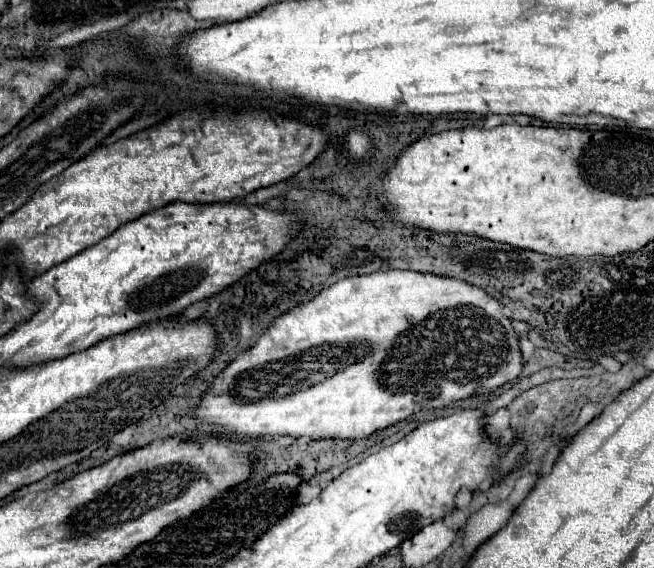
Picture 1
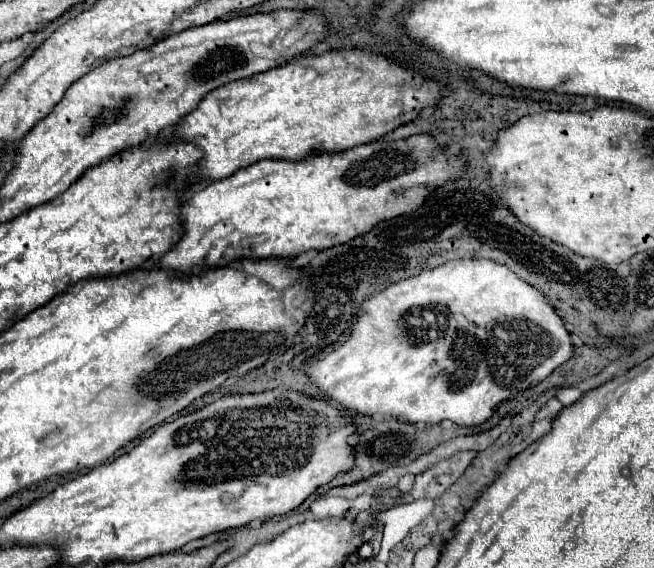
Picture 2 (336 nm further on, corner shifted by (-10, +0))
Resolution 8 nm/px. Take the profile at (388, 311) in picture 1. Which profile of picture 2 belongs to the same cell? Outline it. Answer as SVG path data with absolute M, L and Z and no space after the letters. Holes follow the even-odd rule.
M481 258L481 260L453 260L435 270L425 270L419 276L401 280L381 292L375 292L373 296L369 296L363 302L361 316L351 326L351 334L343 334L335 346L327 348L321 356L311 360L311 364L307 364L307 368L305 368L305 372L313 382L319 384L319 388L333 402L337 402L341 408L347 408L351 412L359 412L359 414L367 414L367 416L389 414L393 418L405 416L411 422L423 422L423 424L439 424L443 420L451 420L459 426L479 426L493 416L493 408L497 404L501 404L503 400L509 400L511 396L515 396L521 390L537 386L541 380L545 380L555 368L559 368L571 356L573 356L571 334L567 332L563 320L557 316L555 308L551 308L551 304L547 304L545 296L535 286L531 286L525 280L521 280L519 276L515 276L515 272L511 272L507 266L497 264L495 260Z

